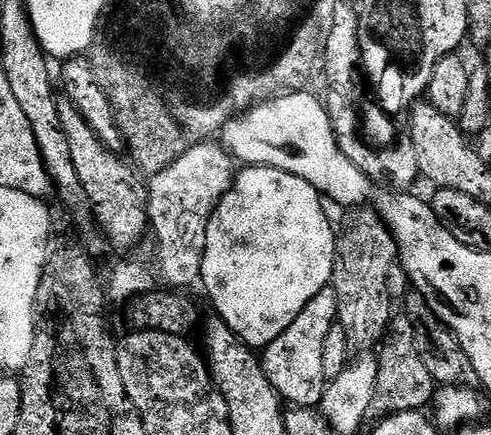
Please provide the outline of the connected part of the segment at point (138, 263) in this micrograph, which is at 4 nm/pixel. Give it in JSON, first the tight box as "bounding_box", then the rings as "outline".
{"bounding_box":[108,142,235,302],"outline":[[[218,142],[198,144],[186,154],[181,154],[167,169],[151,175],[146,209],[152,235],[133,255],[122,258],[115,266],[110,284],[108,280],[109,299],[129,302],[144,292],[186,290],[189,284],[197,285],[206,253],[210,213],[216,210],[222,196],[234,185],[235,175],[234,157]]]}

